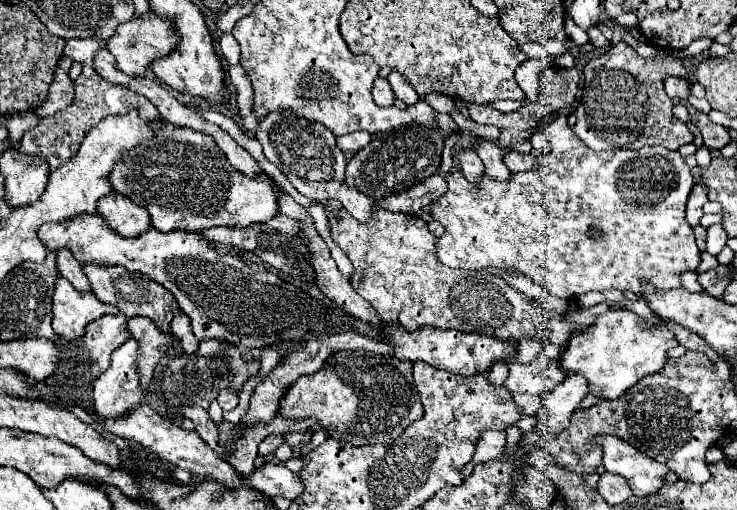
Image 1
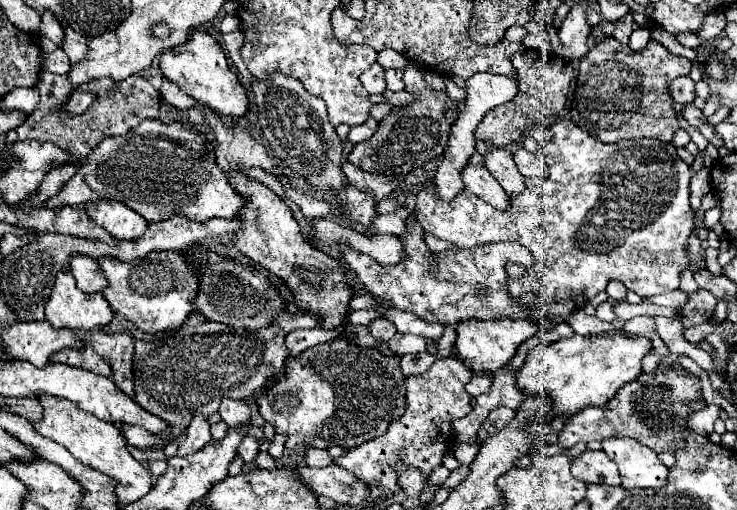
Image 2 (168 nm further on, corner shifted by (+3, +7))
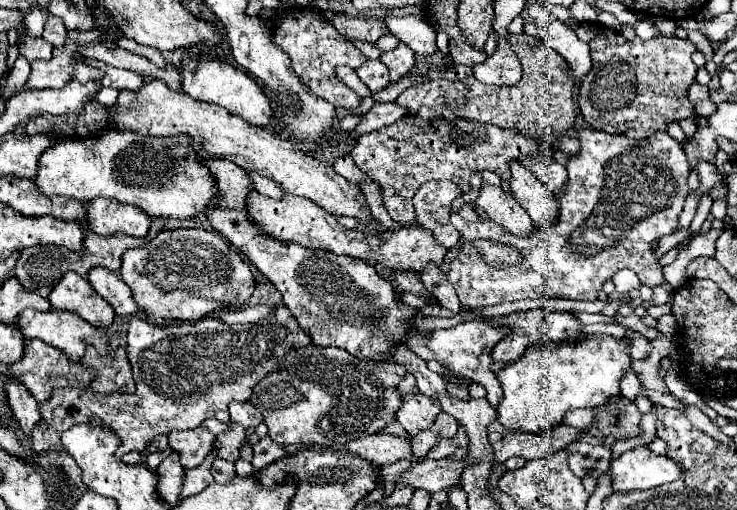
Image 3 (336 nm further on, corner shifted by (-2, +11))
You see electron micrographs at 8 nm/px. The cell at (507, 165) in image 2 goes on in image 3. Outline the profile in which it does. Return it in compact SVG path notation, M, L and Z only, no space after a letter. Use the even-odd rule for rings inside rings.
M519 162L509 164L511 166L511 194L527 210L531 220L537 226L551 228L557 222L557 210L559 204L555 196Z

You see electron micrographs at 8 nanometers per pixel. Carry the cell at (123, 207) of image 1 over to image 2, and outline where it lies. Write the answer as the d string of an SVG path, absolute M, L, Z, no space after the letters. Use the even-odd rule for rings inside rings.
M114 200L90 202L86 204L86 212L98 226L102 226L112 238L118 240L136 240L148 226L148 222L138 216L138 212Z

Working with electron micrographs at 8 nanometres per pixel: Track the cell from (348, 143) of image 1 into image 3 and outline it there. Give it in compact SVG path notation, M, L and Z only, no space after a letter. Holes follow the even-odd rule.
M389 102L389 104L375 104L363 116L363 120L357 124L357 128L353 130L353 136L359 138L359 136L363 136L367 132L375 132L379 128L385 128L385 126L397 122L403 114L405 114L405 108L401 108L401 106L393 104L393 102Z

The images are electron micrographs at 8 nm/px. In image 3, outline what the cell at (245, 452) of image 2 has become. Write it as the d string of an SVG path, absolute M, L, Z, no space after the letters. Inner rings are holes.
M229 424L229 432L217 436L217 444L219 444L219 456L231 462L237 462L241 458L241 446L245 442L245 428L241 424Z

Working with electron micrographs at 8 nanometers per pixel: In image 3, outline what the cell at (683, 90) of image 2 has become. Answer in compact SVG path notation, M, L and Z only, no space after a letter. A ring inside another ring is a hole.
M693 82L691 84L691 90L689 90L689 100L691 104L695 106L697 110L697 116L711 116L715 112L715 104L711 104L709 100L709 88L707 86L701 86L699 82Z

